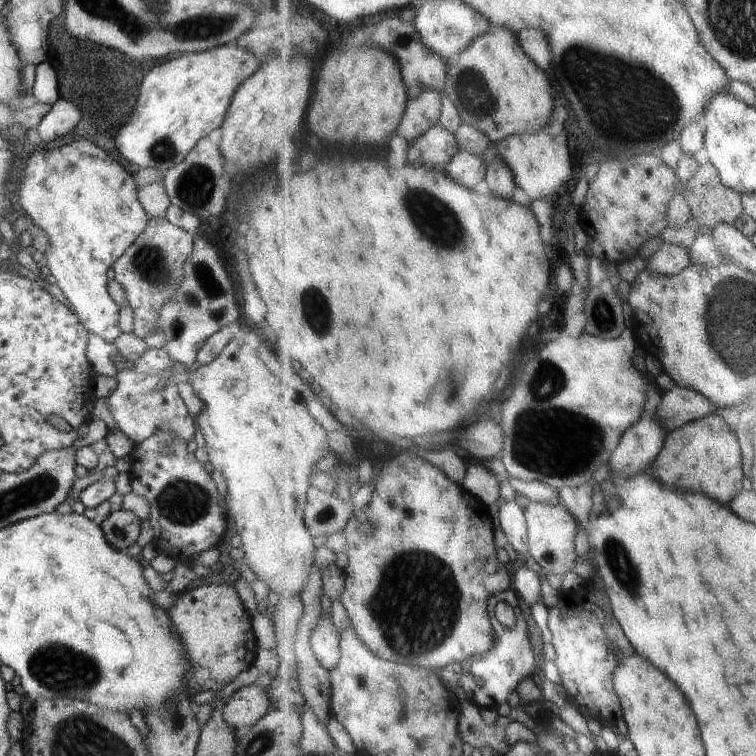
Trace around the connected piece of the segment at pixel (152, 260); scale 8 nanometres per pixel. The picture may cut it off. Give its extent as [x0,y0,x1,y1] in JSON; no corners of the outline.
[112,217,198,338]

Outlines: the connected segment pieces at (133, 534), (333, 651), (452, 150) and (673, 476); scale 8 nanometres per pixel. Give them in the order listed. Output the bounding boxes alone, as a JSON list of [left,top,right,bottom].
[[99,508,140,551],[312,614,342,670],[407,127,460,169],[654,413,744,504]]

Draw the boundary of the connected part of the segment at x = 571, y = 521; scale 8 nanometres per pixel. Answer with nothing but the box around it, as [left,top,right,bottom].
[525,501,580,577]

